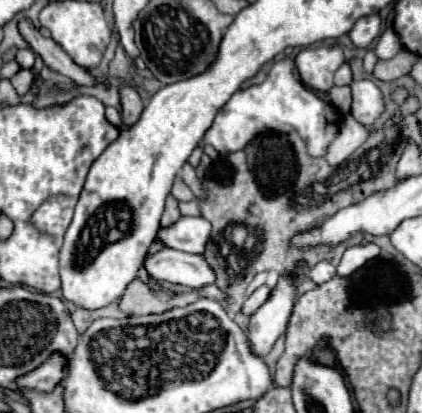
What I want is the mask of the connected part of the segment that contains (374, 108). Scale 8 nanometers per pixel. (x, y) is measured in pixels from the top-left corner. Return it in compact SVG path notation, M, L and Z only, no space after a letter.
M365 79L353 81L351 91L353 91L353 107L351 107L353 117L365 127L375 125L385 111L385 99L381 89L373 81Z

